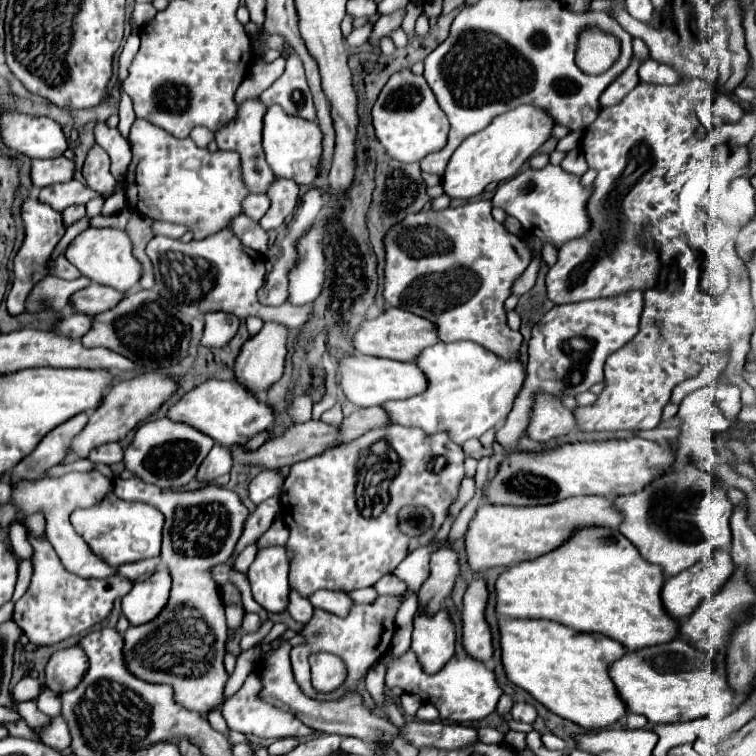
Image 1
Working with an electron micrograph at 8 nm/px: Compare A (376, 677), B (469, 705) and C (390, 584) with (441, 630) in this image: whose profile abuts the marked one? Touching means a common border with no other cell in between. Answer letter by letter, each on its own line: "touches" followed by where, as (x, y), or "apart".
A: apart
B: touches (423, 668)
C: apart

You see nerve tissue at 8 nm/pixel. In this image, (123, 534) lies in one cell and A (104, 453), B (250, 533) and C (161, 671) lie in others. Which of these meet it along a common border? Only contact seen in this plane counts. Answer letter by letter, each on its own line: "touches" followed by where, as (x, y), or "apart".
A: apart
B: apart
C: touches (150, 505)

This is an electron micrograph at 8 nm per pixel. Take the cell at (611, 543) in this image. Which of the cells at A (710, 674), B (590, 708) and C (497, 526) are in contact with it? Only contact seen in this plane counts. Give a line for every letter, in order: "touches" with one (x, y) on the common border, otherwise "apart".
A: touches (652, 645)
B: touches (568, 627)
C: touches (562, 542)

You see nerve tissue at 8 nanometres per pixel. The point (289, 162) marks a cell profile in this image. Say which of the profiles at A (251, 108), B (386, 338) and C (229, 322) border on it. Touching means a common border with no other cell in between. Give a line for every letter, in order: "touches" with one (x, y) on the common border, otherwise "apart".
A: touches (262, 146)
B: apart
C: apart

